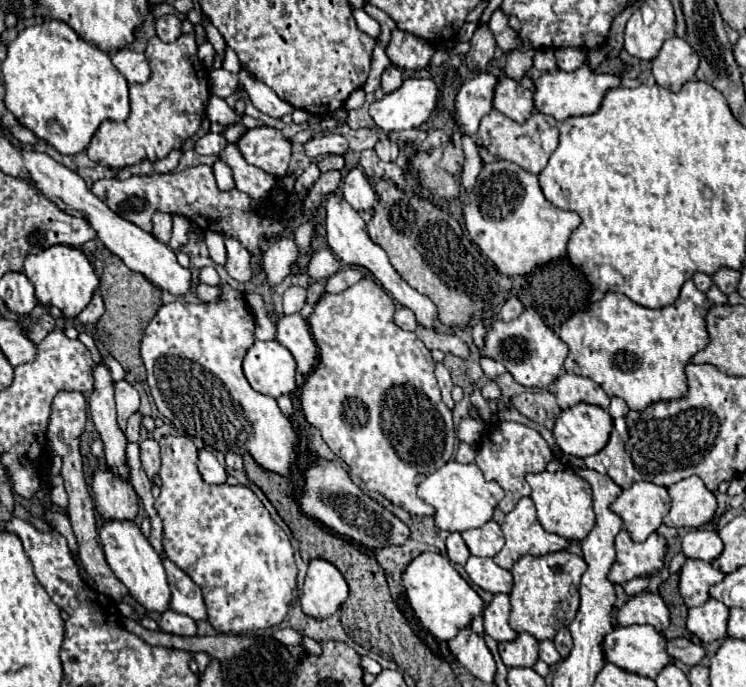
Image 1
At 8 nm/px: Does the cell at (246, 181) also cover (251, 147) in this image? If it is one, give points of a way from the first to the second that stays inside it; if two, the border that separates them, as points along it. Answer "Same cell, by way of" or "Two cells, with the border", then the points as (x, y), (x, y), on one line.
Two cells, with the border (237, 145), (243, 158), (249, 164), (258, 166), (261, 170), (264, 170), (279, 181)

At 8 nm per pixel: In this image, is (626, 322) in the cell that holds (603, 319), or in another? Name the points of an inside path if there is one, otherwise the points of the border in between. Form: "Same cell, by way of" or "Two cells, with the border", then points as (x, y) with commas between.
Same cell, by way of (614, 323)

